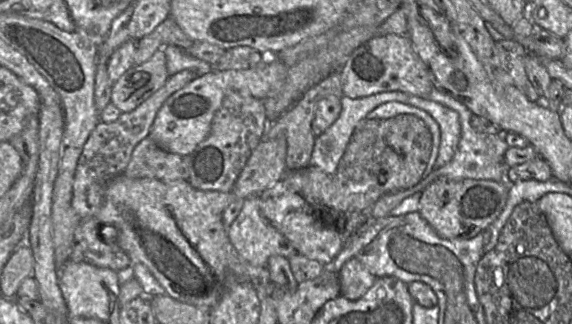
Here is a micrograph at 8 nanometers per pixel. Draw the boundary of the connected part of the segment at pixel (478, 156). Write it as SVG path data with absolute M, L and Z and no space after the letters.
M433 88L425 99L437 102L455 111L459 115L461 125L461 137L457 150L453 158L446 165L437 170L437 179L474 179L507 183L507 172L509 167L504 161L504 154L509 146L504 139L503 132L500 131L500 133L496 135L477 133L471 125L471 117L473 115L471 111L450 95L442 93L436 88Z

